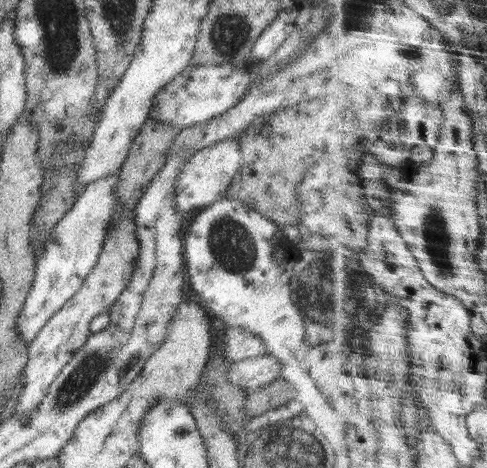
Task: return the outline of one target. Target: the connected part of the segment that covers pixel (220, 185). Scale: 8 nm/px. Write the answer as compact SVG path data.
M238 136L224 138L224 140L202 148L188 157L188 163L184 163L182 173L180 173L178 181L176 181L176 208L182 214L196 211L196 209L202 210L225 197L231 180L241 166L240 157L242 152L240 152L240 146L238 146L240 145Z

